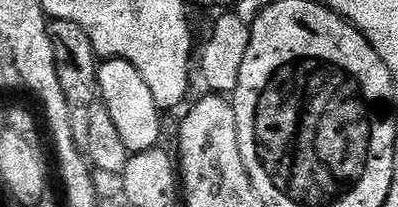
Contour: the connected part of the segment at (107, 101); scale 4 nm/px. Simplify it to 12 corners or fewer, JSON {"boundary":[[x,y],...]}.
{"boundary":[[135,66],[98,67],[101,105],[131,154],[163,141],[163,115]]}

